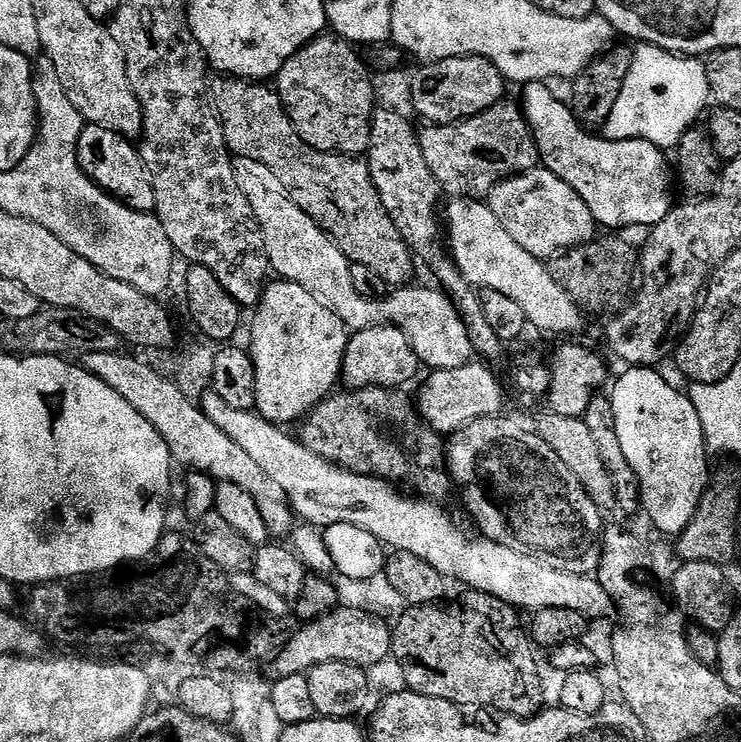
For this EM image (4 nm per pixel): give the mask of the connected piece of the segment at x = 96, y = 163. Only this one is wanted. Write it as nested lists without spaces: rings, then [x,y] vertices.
[[[85,123],[76,143],[76,157],[80,169],[91,178],[103,192],[109,192],[116,200],[139,212],[156,211],[156,195],[150,174],[146,170],[140,149],[127,136],[120,136],[106,126]]]

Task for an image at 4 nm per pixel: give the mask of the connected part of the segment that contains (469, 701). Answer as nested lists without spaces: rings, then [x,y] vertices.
[[[468,590],[463,594],[465,596],[461,600],[453,599],[439,606],[425,604],[409,607],[409,612],[394,624],[392,656],[400,659],[400,664],[404,667],[404,680],[408,683],[405,685],[418,694],[442,698],[465,709],[493,708],[512,718],[536,715],[546,704],[544,684],[540,681],[540,664],[536,661],[534,641],[525,629],[524,632],[520,629],[521,613],[485,592]]]

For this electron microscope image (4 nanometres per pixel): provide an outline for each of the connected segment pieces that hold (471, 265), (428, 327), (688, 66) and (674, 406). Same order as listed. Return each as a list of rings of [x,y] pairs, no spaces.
[[[464,198],[449,199],[446,204],[446,243],[453,262],[473,288],[498,290],[498,294],[514,298],[514,302],[526,310],[526,318],[533,329],[576,332],[583,326],[585,317],[581,309],[576,307],[570,294],[554,282],[551,267],[541,257],[530,254],[530,250],[522,250],[522,246],[506,234],[506,226],[494,218],[487,203],[469,202]]]
[[[245,156],[235,157],[232,165],[238,186],[242,186],[242,194],[246,194],[256,220],[260,223],[271,271],[279,279],[294,282],[314,294],[314,298],[318,298],[326,310],[338,314],[338,318],[342,318],[344,325],[352,332],[387,324],[402,329],[410,338],[421,365],[428,367],[429,364],[429,369],[450,370],[473,363],[474,349],[466,330],[466,322],[443,290],[436,286],[400,286],[381,300],[362,298],[362,294],[354,290],[354,282],[350,278],[352,264],[345,258],[344,251],[314,222],[314,218],[306,215],[290,199],[282,182],[278,182],[274,170]]]
[[[641,43],[633,51],[630,74],[622,82],[622,94],[618,94],[618,102],[602,132],[609,140],[645,140],[662,150],[672,150],[699,121],[696,119],[705,115],[707,104],[710,104],[710,93],[703,59]]]
[[[629,367],[611,385],[610,399],[614,406],[614,418],[618,421],[618,439],[622,442],[622,454],[634,466],[634,474],[640,479],[640,502],[643,515],[652,519],[652,524],[669,538],[675,538],[690,526],[696,517],[698,506],[704,493],[710,487],[710,471],[708,472],[708,443],[704,441],[702,422],[698,418],[698,410],[694,410],[694,402],[683,391],[679,392],[664,376],[659,376],[655,367]]]

